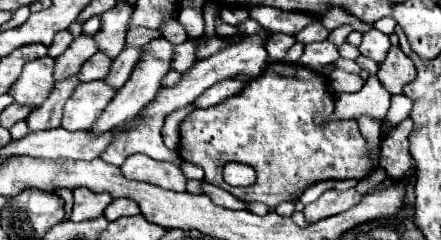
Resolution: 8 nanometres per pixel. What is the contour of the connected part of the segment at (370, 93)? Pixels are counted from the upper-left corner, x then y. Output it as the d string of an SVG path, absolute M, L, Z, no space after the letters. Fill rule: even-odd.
M369 77L361 91L335 95L335 109L331 118L316 114L314 121L317 124L324 124L330 119L358 119L361 115L383 121L390 107L390 99L389 91L379 83L379 79Z

